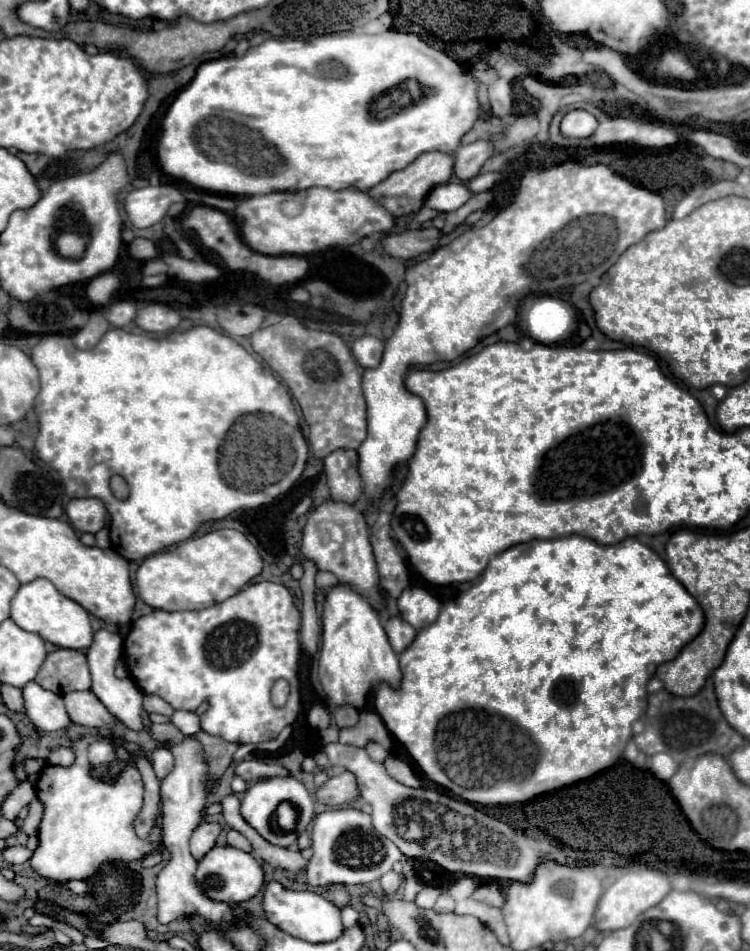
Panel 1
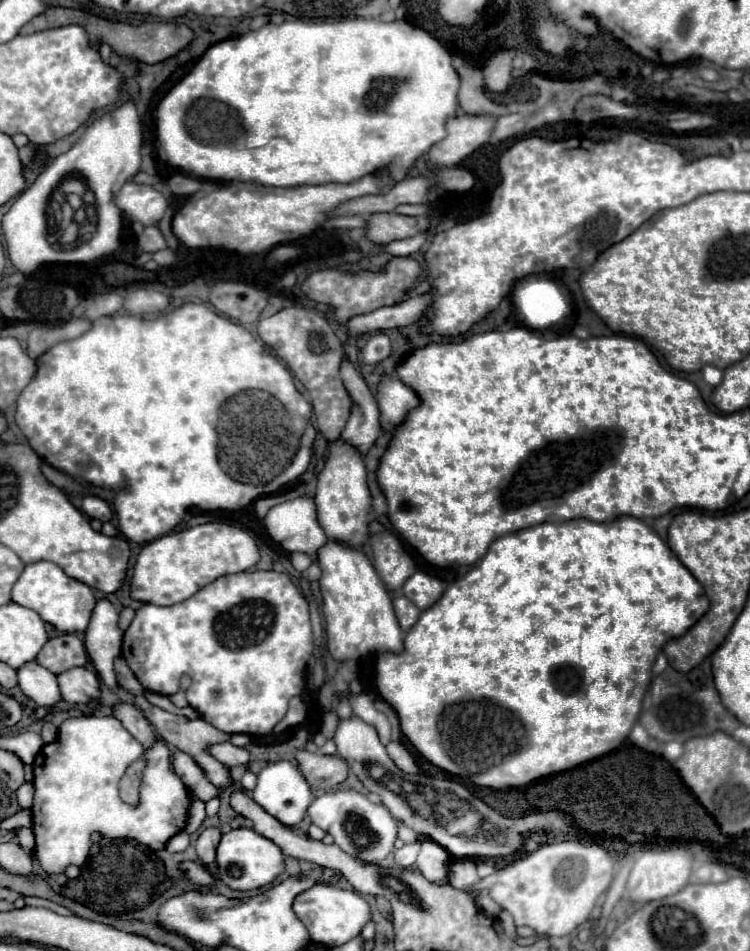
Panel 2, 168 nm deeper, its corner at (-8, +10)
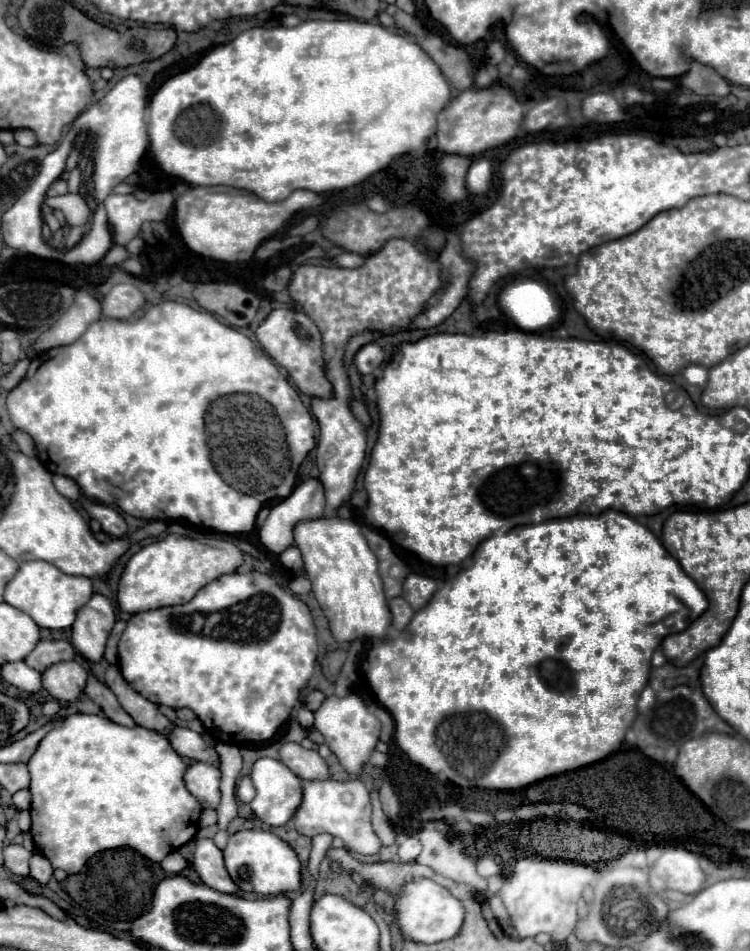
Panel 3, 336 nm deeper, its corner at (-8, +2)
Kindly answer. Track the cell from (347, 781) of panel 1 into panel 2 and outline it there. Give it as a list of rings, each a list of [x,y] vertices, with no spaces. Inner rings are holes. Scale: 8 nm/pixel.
[[[297,749],[295,761],[307,783],[323,791],[329,791],[329,787],[337,787],[339,783],[343,783],[349,773],[347,763],[337,755],[321,755],[307,749]]]

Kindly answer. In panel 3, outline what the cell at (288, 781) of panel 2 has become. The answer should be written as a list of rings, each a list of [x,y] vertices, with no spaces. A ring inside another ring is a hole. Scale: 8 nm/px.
[[[259,759],[255,765],[253,765],[253,771],[251,771],[251,779],[253,783],[267,783],[267,787],[257,787],[257,797],[259,799],[253,799],[251,807],[255,807],[255,801],[259,809],[253,809],[257,813],[257,817],[267,823],[269,827],[283,827],[287,825],[293,815],[297,813],[301,801],[303,801],[303,785],[301,785],[301,779],[289,769],[289,767],[283,767],[281,761],[277,759]]]

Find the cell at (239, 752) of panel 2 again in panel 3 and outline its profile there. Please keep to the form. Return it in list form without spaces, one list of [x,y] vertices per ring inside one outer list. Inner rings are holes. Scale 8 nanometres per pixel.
[[[175,727],[175,731],[169,737],[169,743],[183,757],[189,757],[193,761],[201,761],[201,763],[219,767],[219,755],[217,755],[215,747],[207,745],[203,741],[203,737],[199,733],[195,733],[195,731],[191,731],[191,729]]]

